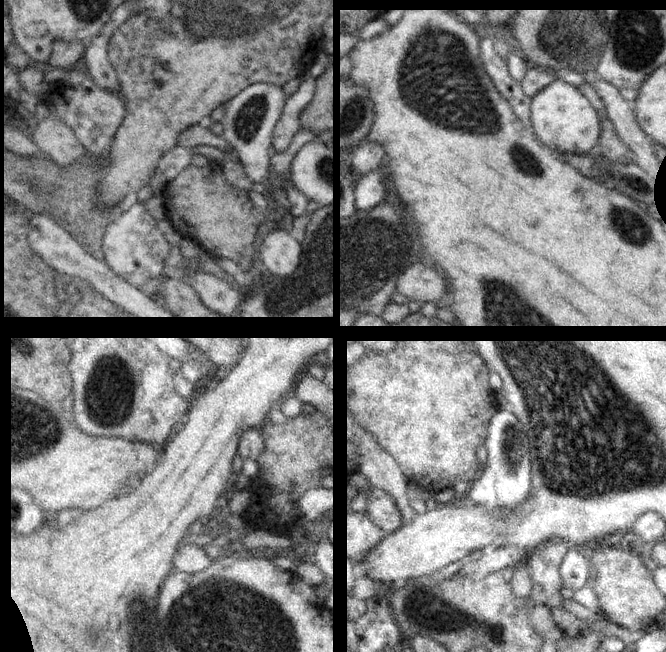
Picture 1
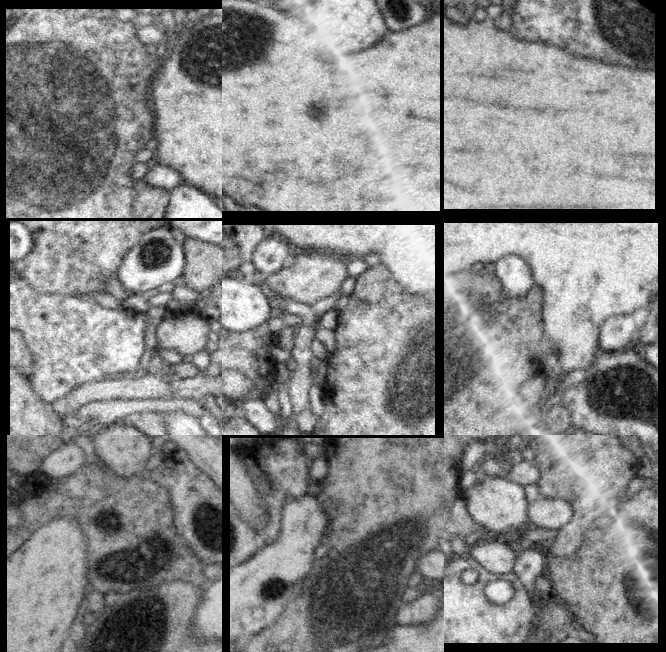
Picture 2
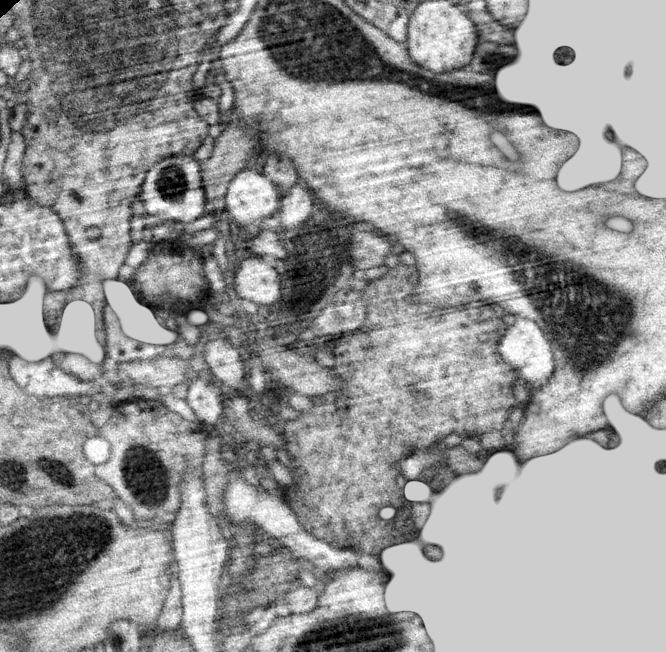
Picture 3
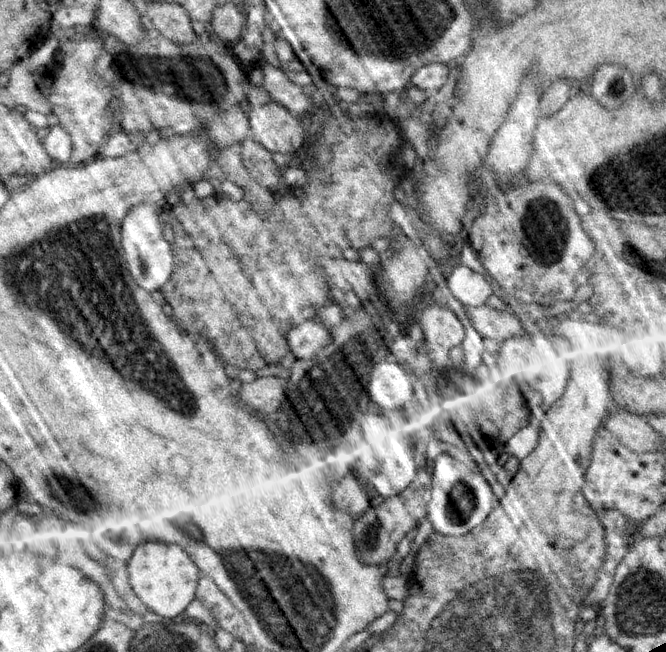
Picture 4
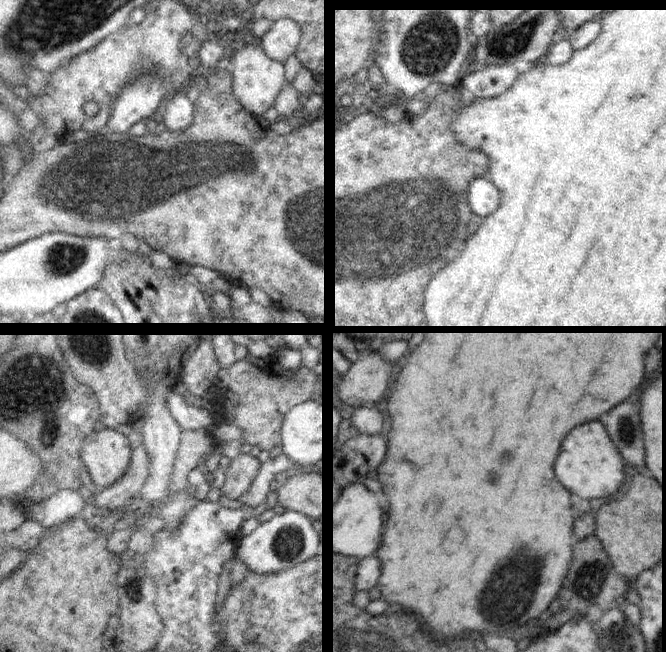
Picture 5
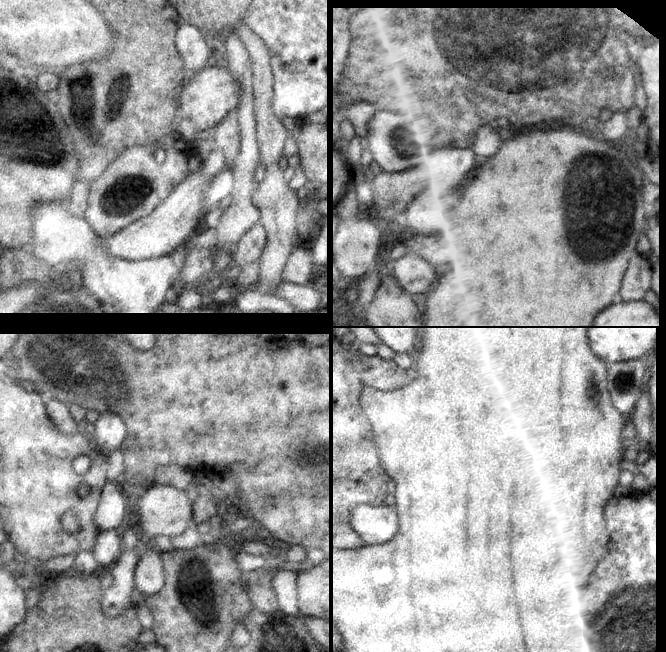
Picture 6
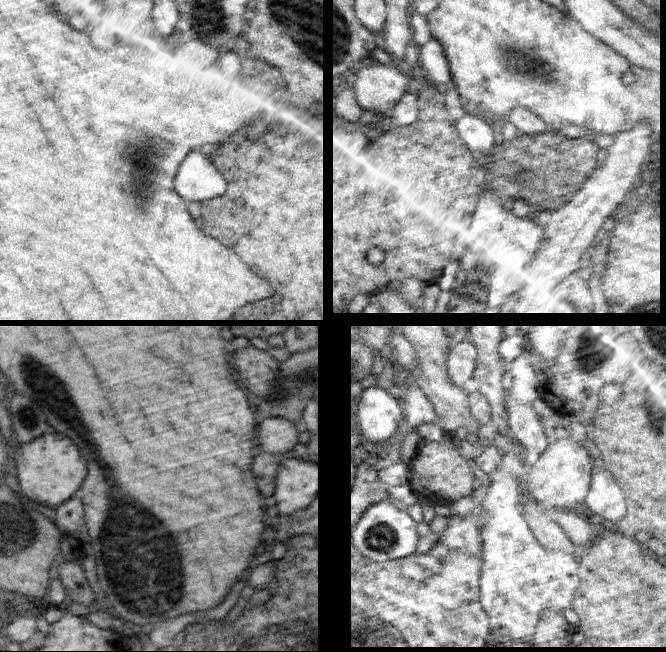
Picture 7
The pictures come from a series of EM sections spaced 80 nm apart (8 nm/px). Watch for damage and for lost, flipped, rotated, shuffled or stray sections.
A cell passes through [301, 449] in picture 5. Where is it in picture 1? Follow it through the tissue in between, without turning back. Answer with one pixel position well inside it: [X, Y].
[279, 253]

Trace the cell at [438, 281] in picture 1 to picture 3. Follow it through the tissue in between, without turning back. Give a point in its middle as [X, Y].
[367, 249]

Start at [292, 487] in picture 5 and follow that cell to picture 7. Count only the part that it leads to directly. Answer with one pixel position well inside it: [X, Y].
[368, 488]

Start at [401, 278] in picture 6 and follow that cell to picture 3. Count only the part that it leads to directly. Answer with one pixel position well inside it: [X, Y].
[296, 202]

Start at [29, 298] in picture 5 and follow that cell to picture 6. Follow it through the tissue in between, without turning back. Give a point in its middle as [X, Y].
[136, 288]

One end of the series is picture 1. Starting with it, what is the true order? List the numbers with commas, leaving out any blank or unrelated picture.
1, 4, 3, 7, 6, 2, 5

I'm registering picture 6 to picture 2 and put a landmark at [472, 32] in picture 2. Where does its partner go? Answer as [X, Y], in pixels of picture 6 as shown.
[605, 461]

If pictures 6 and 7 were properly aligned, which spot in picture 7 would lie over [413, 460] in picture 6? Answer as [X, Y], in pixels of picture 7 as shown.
[191, 254]

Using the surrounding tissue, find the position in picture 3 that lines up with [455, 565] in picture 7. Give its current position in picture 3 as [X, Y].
[98, 216]

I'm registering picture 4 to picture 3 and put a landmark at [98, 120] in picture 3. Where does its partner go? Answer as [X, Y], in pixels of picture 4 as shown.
[517, 582]

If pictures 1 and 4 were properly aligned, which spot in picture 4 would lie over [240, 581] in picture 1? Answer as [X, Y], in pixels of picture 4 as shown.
[382, 69]

